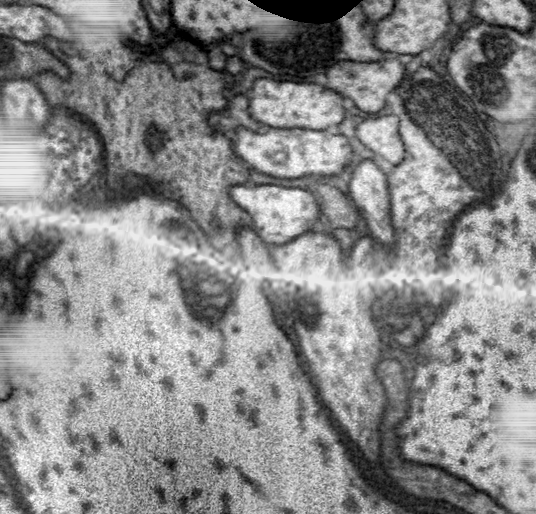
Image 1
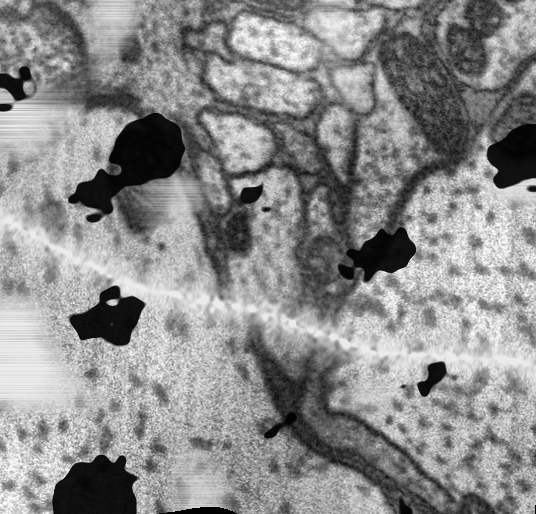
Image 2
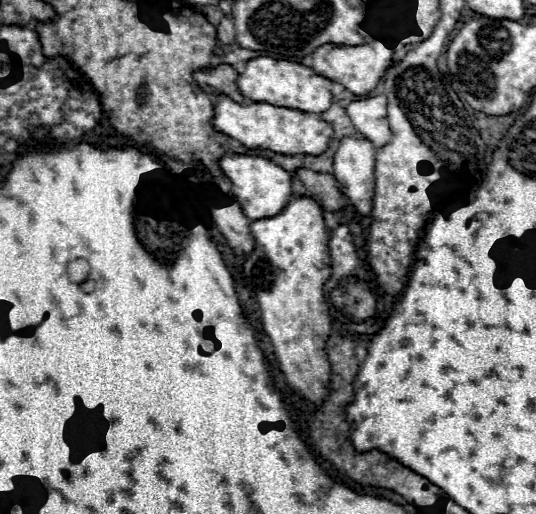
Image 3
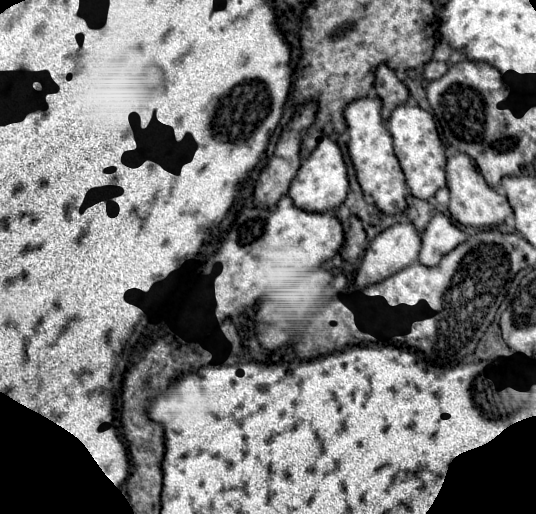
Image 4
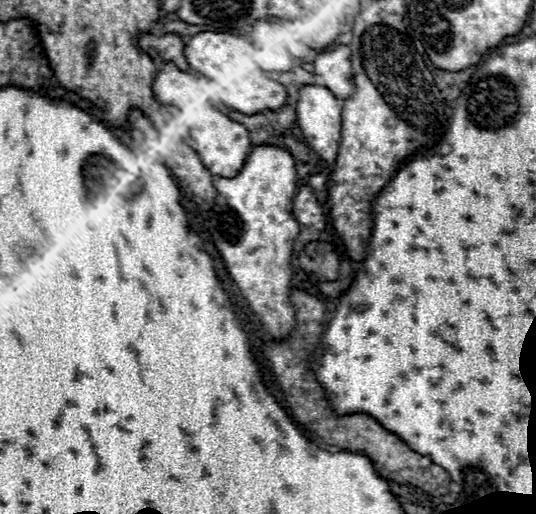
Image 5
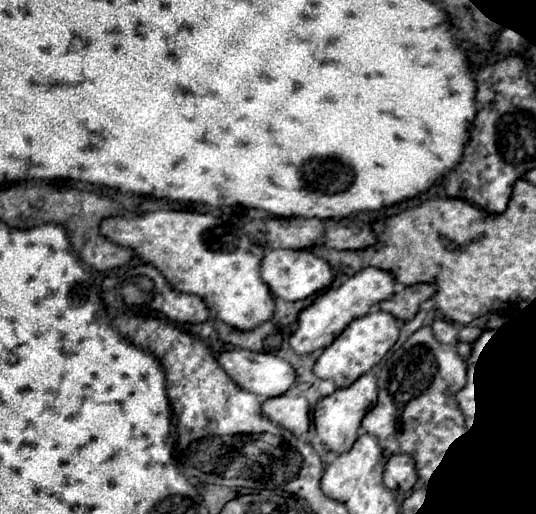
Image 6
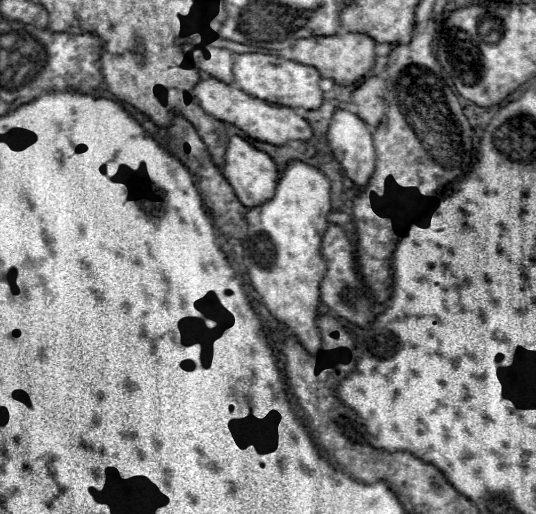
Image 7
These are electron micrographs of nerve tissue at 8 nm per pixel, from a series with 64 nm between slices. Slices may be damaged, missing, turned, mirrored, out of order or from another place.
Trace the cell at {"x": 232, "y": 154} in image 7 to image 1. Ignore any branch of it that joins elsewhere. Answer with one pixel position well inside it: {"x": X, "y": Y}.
{"x": 279, "y": 215}

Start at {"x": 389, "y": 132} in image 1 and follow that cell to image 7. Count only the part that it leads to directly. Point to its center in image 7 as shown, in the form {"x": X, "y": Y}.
{"x": 369, "y": 97}

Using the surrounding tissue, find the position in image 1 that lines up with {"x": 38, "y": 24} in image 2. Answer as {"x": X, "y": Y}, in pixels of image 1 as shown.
{"x": 57, "y": 119}

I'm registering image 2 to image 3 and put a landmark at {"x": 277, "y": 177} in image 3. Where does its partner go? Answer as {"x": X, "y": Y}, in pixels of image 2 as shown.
{"x": 257, "y": 133}

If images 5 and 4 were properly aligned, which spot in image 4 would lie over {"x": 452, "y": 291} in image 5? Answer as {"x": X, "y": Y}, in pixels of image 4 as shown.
{"x": 316, "y": 451}

